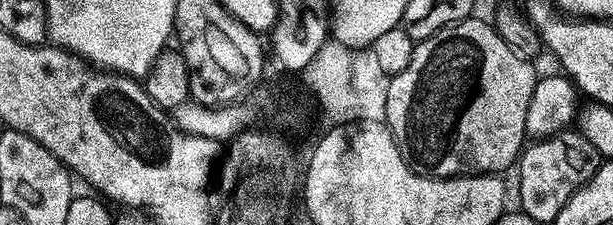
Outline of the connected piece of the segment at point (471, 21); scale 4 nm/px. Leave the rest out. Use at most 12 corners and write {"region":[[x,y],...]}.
{"region":[[489,22],[421,40],[384,122],[417,175],[513,168],[536,74]]}

